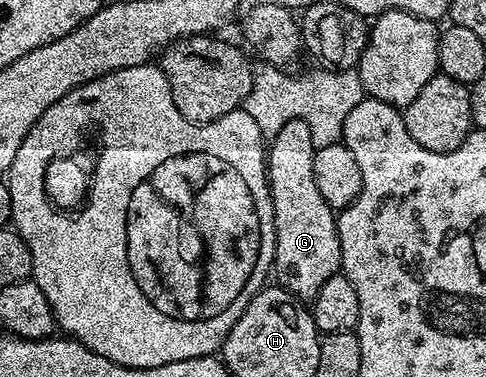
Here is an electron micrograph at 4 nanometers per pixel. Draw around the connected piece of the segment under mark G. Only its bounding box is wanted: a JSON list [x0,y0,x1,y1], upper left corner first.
[267,119,343,303]

